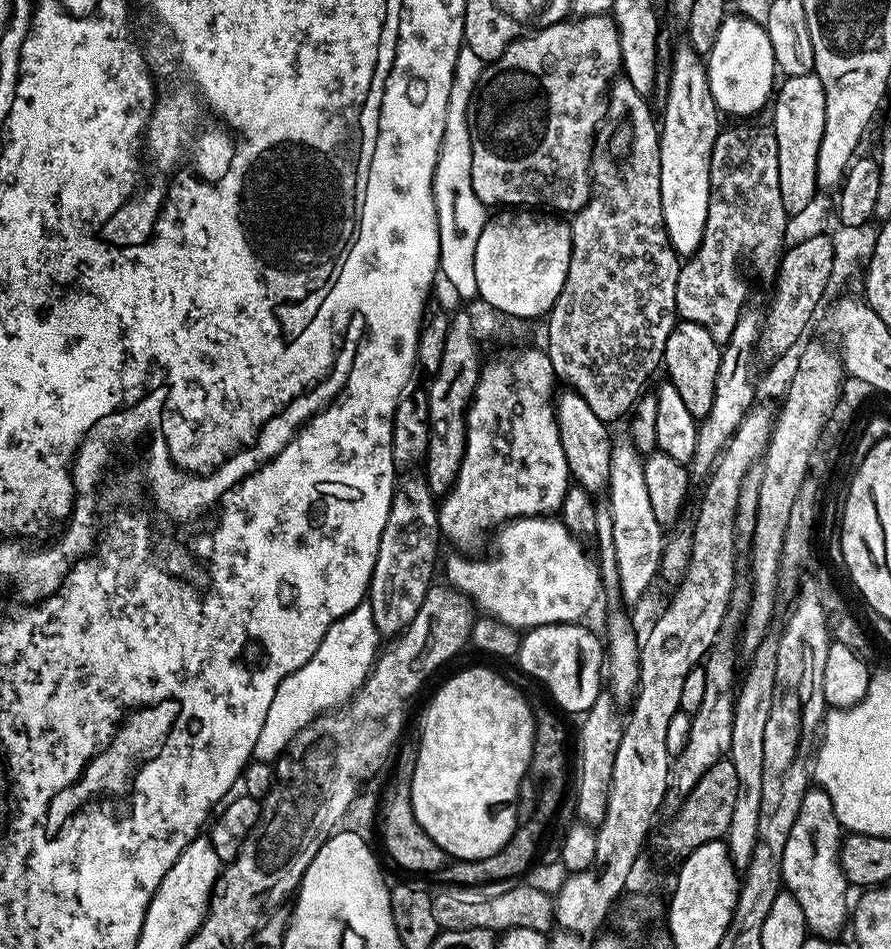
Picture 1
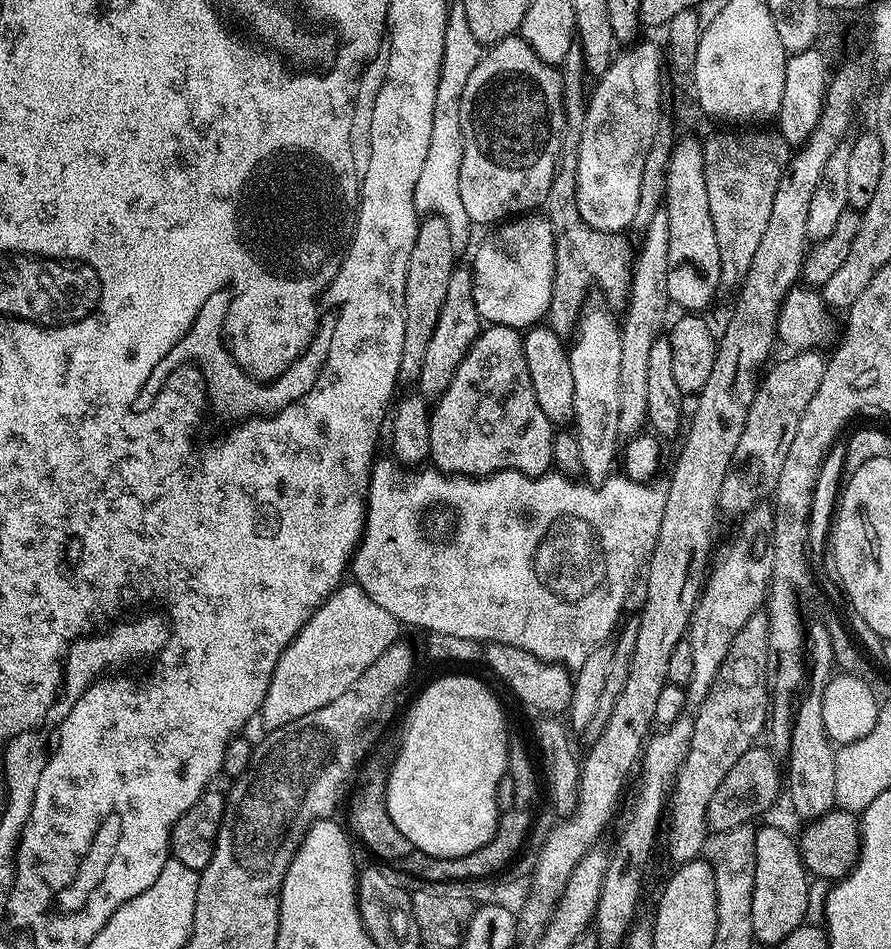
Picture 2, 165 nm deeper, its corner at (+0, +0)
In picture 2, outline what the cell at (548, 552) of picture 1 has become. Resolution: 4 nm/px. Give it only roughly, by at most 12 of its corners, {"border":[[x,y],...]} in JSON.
{"border":[[372,466],[350,576],[569,670],[667,479]]}

